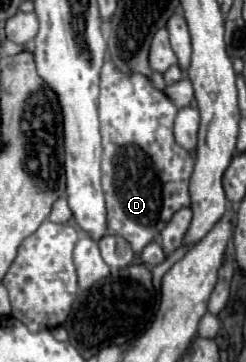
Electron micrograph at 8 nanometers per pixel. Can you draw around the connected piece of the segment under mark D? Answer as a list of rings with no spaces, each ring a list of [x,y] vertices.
[[[107,61],[101,71],[101,95],[99,95],[99,121],[103,137],[103,191],[107,203],[107,231],[125,237],[131,243],[135,255],[151,243],[181,207],[189,207],[189,179],[193,173],[193,157],[173,139],[173,121],[177,107],[169,97],[157,91],[147,77],[125,75],[113,69]]]

